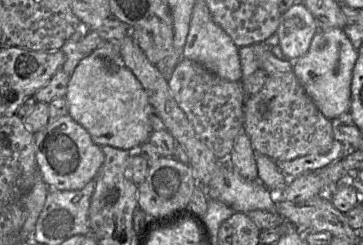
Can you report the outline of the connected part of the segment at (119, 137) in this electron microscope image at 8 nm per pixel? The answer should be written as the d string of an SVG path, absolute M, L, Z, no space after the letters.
M84 56L73 71L66 92L69 115L83 126L93 142L133 153L154 131L149 115L151 104L140 82L120 61Z

